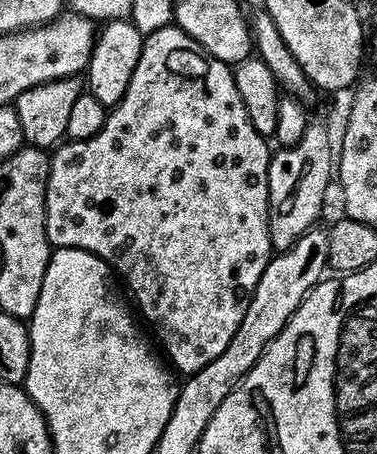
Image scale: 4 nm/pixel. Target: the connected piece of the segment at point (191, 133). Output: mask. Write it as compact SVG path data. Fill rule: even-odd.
M171 23L145 36L142 55L138 59L138 67L134 67L130 87L126 87L126 95L122 95L122 99L111 106L102 131L85 141L65 140L55 150L57 153L51 154L44 200L44 226L49 242L57 249L90 251L112 266L122 281L124 276L123 284L126 289L128 284L129 289L127 292L136 296L145 319L152 321L152 329L157 339L164 344L166 357L168 352L167 360L177 370L180 368L184 375L201 371L230 346L230 341L234 339L246 315L246 309L250 307L254 289L262 279L262 271L266 271L274 256L268 230L268 144L261 133L254 131L254 123L250 123L250 115L246 115L246 103L242 103L242 95L238 95L233 66L201 49L198 42L186 35L186 31Z

